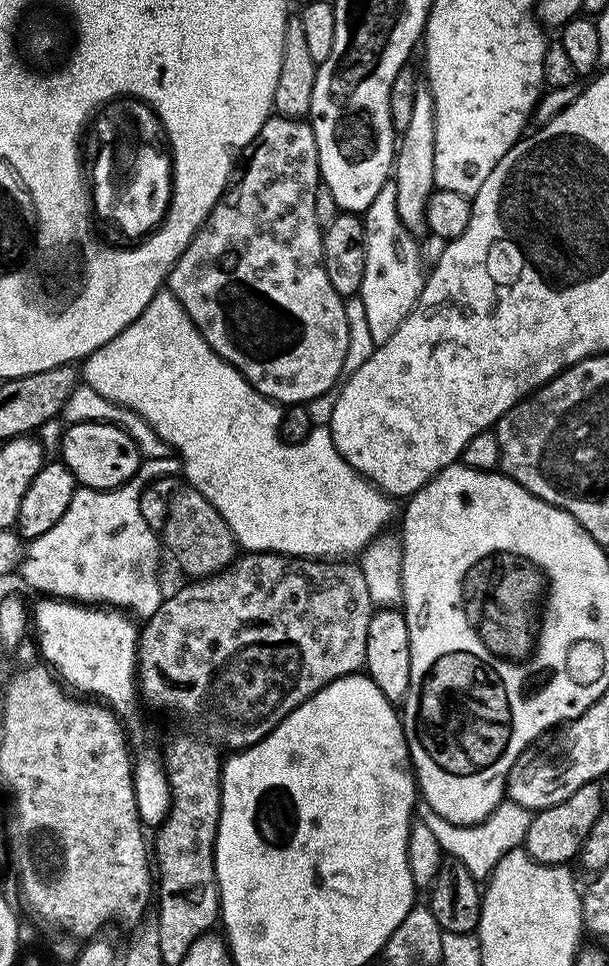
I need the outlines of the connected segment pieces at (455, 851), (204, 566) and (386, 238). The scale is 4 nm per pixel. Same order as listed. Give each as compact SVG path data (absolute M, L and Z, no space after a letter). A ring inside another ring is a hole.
M505 798L481 824L452 824L423 802L417 803L414 816L419 823L426 825L433 832L434 838L438 838L438 846L445 854L462 862L462 866L470 870L477 882L484 882L492 875L507 852L523 845L526 830L530 830L533 813Z
M156 478L140 493L142 518L165 549L172 551L176 564L188 578L215 576L224 571L238 556L236 535L226 526L222 514L187 480Z
M395 183L384 184L382 190L378 190L378 198L370 202L362 219L366 230L366 274L362 278L358 299L365 303L366 321L370 324L373 342L378 345L386 342L386 338L402 326L420 297L416 280L425 280L426 274L420 268L419 241L398 218Z

